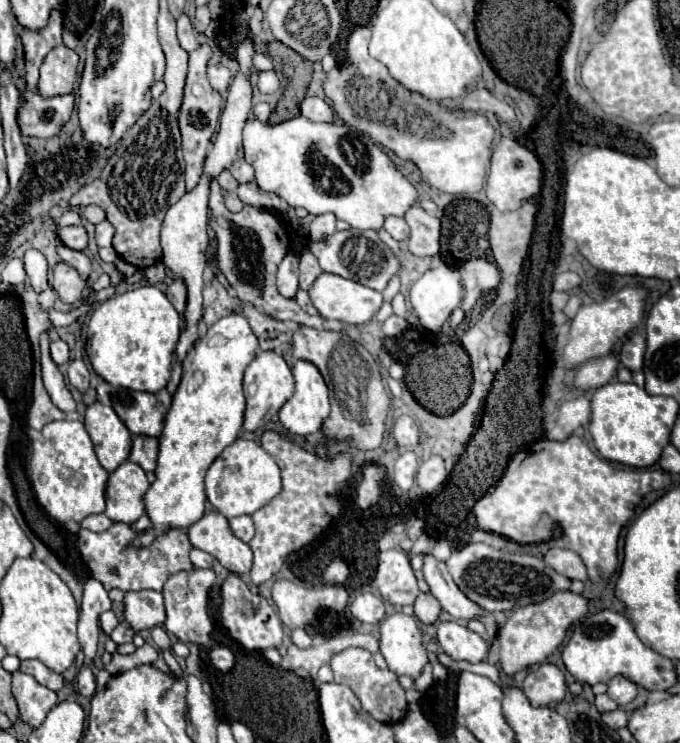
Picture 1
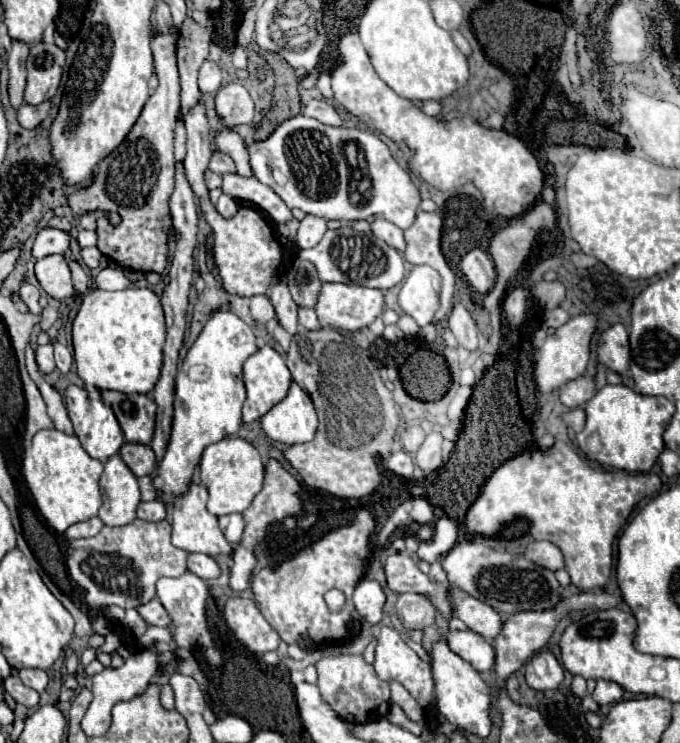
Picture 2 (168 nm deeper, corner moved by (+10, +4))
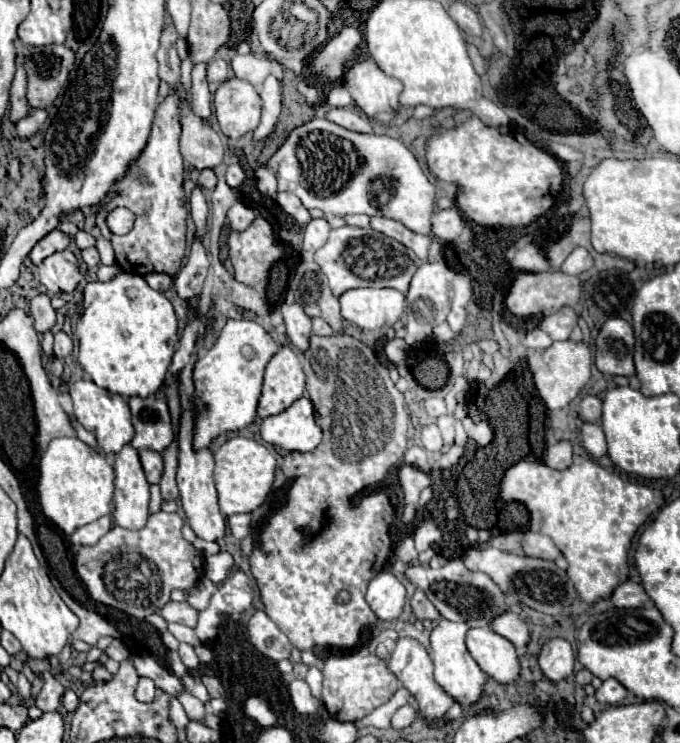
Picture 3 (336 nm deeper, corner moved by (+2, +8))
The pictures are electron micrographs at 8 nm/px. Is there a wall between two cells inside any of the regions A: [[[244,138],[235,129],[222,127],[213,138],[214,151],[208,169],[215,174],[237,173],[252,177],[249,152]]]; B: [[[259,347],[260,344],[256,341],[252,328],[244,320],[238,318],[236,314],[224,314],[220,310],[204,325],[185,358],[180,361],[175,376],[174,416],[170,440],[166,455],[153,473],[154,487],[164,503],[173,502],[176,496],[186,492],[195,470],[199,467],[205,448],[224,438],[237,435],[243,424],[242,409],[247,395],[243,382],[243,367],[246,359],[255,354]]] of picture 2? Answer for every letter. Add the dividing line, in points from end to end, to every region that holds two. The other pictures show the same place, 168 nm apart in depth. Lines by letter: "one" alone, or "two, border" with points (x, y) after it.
A: two, border (214, 149), (217, 148), (220, 151), (224, 151), (234, 161), (237, 172)
B: one

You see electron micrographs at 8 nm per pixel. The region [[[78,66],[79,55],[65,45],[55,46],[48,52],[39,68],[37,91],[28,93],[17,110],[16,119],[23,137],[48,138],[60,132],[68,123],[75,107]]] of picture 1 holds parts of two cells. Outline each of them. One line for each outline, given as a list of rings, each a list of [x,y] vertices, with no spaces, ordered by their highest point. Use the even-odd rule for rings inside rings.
[[[65,45],[52,48],[39,68],[37,92],[43,98],[76,92],[79,55]]]
[[[37,91],[27,94],[17,110],[21,135],[48,138],[60,132],[70,120],[75,105],[75,92],[43,98]]]

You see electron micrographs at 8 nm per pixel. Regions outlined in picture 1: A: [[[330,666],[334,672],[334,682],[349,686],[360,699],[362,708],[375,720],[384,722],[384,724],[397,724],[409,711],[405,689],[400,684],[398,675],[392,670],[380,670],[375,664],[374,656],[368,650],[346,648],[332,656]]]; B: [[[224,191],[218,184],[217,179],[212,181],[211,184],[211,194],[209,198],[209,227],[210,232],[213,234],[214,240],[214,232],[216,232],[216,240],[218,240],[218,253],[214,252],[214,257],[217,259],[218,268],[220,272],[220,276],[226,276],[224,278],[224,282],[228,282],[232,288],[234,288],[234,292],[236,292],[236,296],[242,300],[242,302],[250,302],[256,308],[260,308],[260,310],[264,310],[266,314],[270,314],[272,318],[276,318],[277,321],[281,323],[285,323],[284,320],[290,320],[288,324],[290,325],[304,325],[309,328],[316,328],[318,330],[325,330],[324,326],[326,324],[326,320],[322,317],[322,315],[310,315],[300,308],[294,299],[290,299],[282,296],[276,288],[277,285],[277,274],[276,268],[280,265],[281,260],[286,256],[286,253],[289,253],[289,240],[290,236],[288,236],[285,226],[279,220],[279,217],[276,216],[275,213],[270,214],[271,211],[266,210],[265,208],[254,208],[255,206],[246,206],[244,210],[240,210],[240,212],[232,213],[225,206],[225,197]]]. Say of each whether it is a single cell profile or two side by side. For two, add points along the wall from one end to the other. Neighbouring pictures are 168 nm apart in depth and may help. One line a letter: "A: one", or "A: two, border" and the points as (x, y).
A: one
B: one

